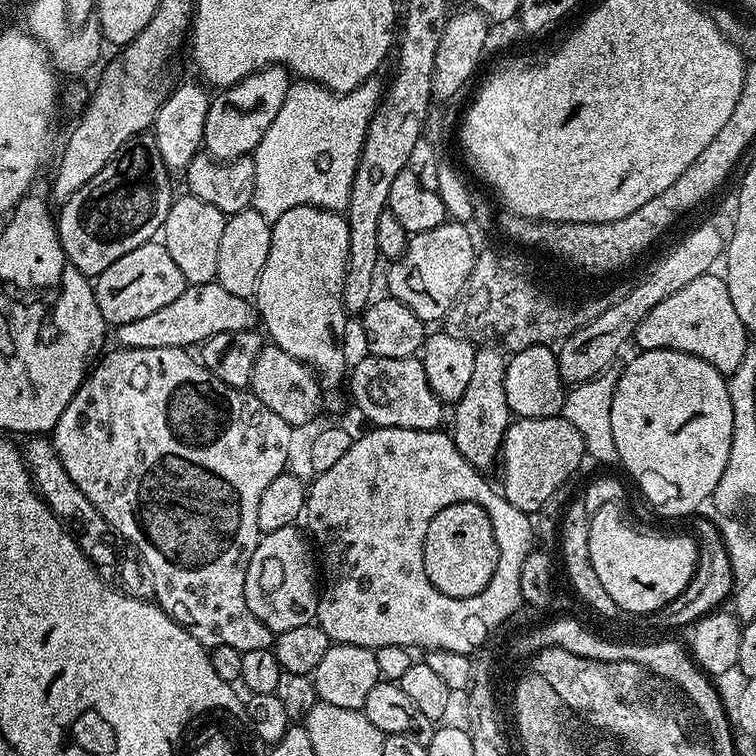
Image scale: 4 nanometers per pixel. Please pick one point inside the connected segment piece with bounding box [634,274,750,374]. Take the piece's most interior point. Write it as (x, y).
(700, 320)

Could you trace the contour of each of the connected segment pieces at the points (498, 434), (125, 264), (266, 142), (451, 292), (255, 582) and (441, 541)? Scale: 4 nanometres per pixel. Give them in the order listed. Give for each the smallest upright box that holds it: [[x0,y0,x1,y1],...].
[[450,347,510,470],[94,242,186,326],[252,75,386,222],[387,219,478,322],[246,526,320,633],[422,500,500,598]]

